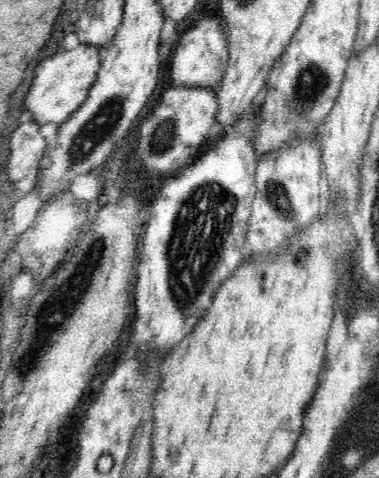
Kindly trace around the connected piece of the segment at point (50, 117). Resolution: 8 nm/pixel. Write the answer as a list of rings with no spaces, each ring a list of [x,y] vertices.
[[[80,44],[73,50],[59,52],[53,58],[45,58],[37,66],[33,84],[31,84],[27,98],[25,98],[25,108],[31,112],[33,121],[40,126],[55,124],[55,122],[59,124],[65,122],[71,113],[75,113],[75,110],[79,110],[79,106],[83,106],[83,102],[89,98],[91,86],[95,84],[98,76],[97,72],[101,66],[98,53],[101,48],[106,48],[106,45],[87,46]]]

